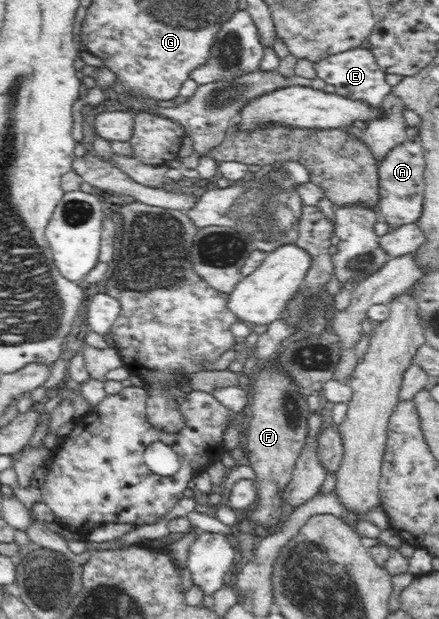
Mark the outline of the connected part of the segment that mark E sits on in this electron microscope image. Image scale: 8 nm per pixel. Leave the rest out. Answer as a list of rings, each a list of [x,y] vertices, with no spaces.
[[[356,47],[313,63],[320,80],[332,84],[335,93],[350,100],[361,100],[370,106],[380,106],[383,98],[391,93],[391,86],[386,82],[385,72],[378,66],[376,57],[370,49]]]

